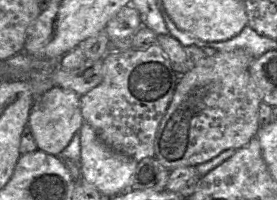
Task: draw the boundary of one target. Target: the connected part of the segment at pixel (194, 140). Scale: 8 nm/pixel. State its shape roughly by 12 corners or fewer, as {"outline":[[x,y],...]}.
{"outline":[[246,51],[181,75],[154,139],[166,168],[256,136],[261,93]]}

